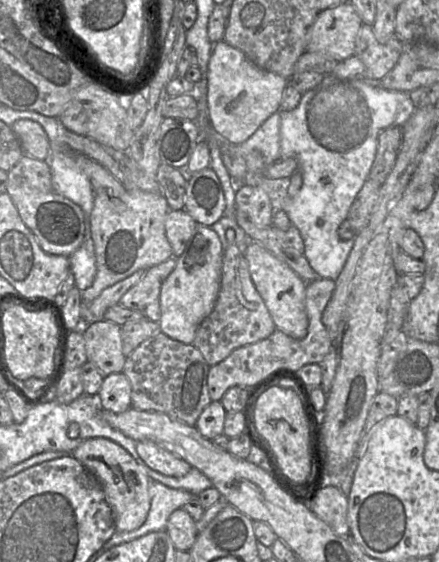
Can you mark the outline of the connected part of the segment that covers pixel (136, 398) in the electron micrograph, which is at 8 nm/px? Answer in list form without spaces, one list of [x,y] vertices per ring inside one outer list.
[[[161,331],[142,342],[126,358],[123,373],[131,387],[131,408],[156,411],[194,426],[202,411],[212,402],[207,376],[210,365],[192,344],[184,344]]]

